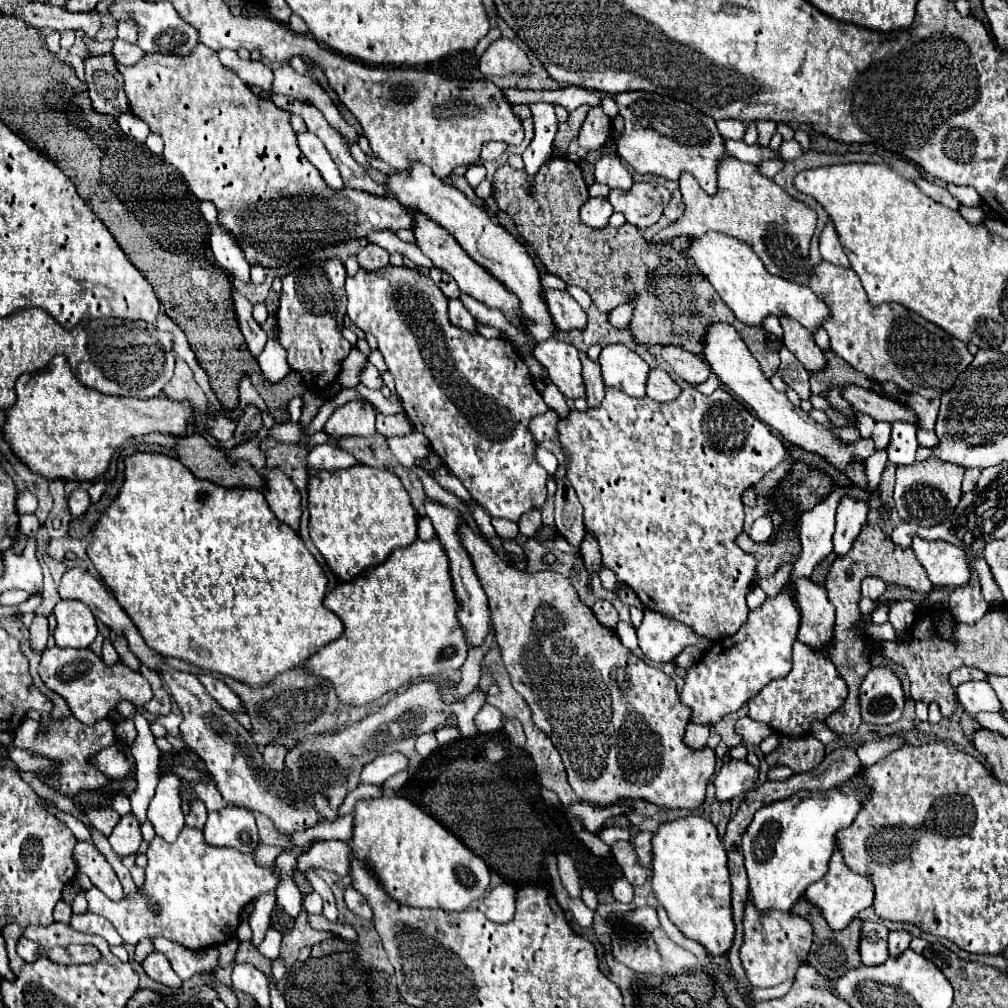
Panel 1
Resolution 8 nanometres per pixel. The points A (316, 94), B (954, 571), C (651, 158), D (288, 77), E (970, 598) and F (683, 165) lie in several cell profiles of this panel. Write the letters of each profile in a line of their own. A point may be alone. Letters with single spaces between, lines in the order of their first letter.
A D
B
C F
E

